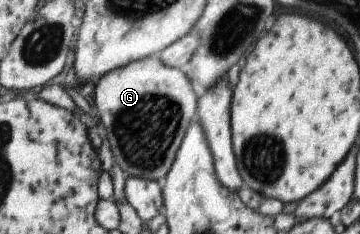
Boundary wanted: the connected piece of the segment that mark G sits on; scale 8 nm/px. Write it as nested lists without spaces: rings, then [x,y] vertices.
[[[159,55],[132,61],[125,67],[114,69],[101,77],[95,85],[95,104],[110,144],[113,163],[117,164],[125,175],[161,182],[167,180],[178,149],[188,129],[197,119],[198,97],[186,72],[181,68],[167,65]]]

